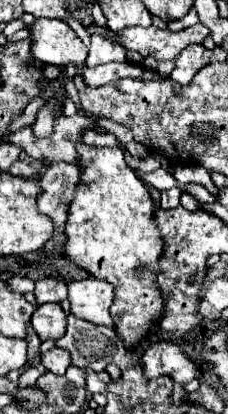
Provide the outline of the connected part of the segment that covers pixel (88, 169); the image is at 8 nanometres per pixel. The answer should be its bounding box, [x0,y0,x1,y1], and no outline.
[65,141,163,347]

